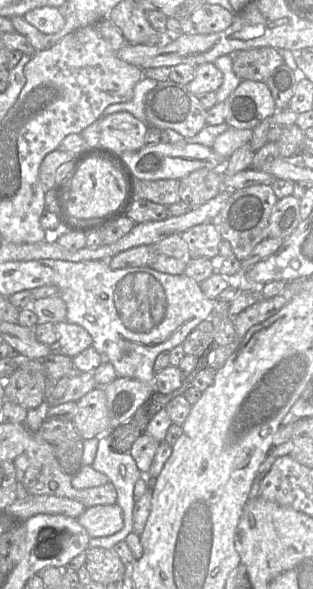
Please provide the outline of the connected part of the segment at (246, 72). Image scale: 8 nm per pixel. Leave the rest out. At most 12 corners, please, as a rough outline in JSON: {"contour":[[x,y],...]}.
{"contour":[[273,47],[232,55],[242,80],[265,82],[283,64]]}

